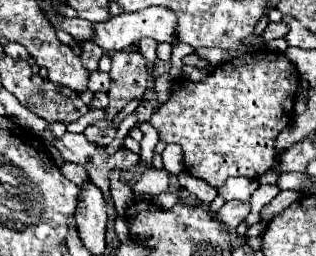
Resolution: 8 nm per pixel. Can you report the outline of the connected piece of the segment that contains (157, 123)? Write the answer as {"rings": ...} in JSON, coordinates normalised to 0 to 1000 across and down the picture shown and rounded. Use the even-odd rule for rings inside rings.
{"rings":[[[791,199],[772,223],[690,254],[652,309],[614,324],[570,301],[544,332],[538,387],[481,449],[475,480],[506,520],[513,559],[557,559],[582,590],[582,652],[601,684],[646,699],[671,730],[703,730],[722,691],[816,691],[861,660],[867,535],[930,457],[930,371],[943,363],[949,293],[899,207]]]}

